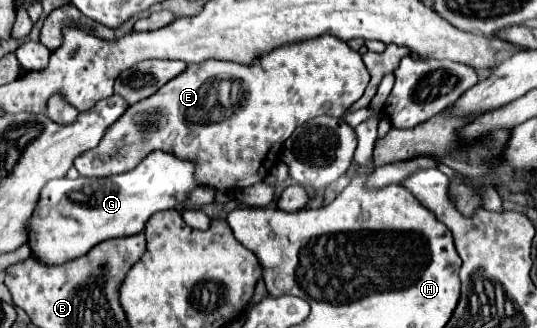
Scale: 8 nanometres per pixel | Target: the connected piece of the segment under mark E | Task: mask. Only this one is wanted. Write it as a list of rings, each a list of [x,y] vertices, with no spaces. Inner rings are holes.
[[[332,35],[306,39],[304,43],[286,43],[268,55],[252,59],[252,63],[224,63],[208,59],[208,63],[188,65],[176,79],[170,79],[156,95],[134,103],[124,115],[108,127],[104,139],[92,151],[84,151],[74,159],[74,167],[82,177],[104,177],[124,173],[144,155],[160,149],[170,155],[196,163],[196,183],[220,191],[236,191],[262,181],[262,173],[270,163],[270,153],[278,151],[292,131],[318,115],[342,117],[362,95],[368,85],[368,69],[358,51],[352,51],[344,41]]]

